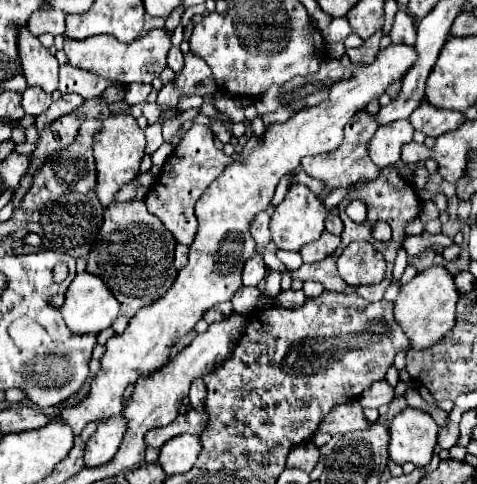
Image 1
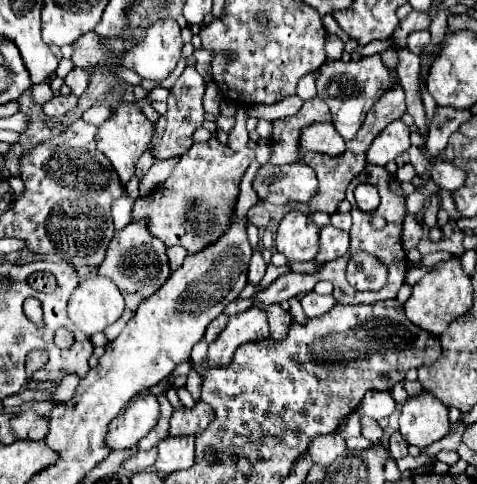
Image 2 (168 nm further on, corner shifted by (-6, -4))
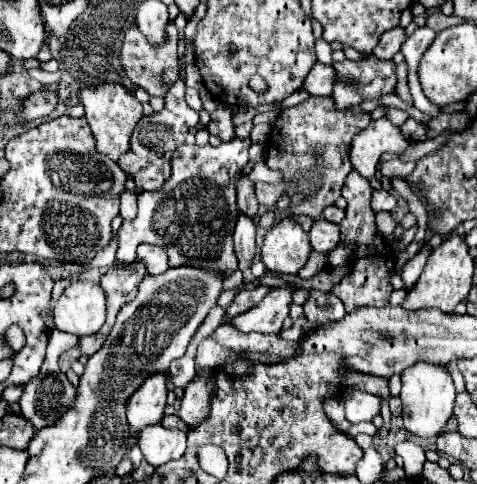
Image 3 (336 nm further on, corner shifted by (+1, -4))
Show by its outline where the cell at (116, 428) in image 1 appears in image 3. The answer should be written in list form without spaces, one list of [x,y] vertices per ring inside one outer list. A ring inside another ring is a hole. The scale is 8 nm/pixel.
[[[164,373],[150,375],[140,385],[140,391],[136,391],[136,395],[128,399],[128,411],[126,411],[128,425],[134,431],[142,431],[148,425],[160,423],[166,407],[166,393],[168,393],[166,375]]]

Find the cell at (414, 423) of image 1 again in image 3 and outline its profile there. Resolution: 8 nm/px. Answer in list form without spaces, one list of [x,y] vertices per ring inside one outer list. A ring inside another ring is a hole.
[[[416,363],[402,371],[402,421],[404,429],[416,437],[430,439],[444,433],[448,419],[452,417],[452,407],[456,399],[454,383],[444,365],[430,365],[430,363]]]

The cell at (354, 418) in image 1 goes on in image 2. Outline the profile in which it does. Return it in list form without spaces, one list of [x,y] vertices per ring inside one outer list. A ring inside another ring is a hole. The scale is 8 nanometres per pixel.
[[[361,417],[361,427],[363,427],[363,437],[371,439],[373,443],[379,443],[379,439],[383,435],[383,429],[379,427],[379,423],[375,419],[363,419]]]

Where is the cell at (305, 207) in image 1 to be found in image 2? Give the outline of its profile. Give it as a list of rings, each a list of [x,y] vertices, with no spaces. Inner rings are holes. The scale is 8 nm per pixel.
[[[289,211],[277,229],[275,247],[289,263],[315,259],[319,249],[319,227],[301,211]]]

